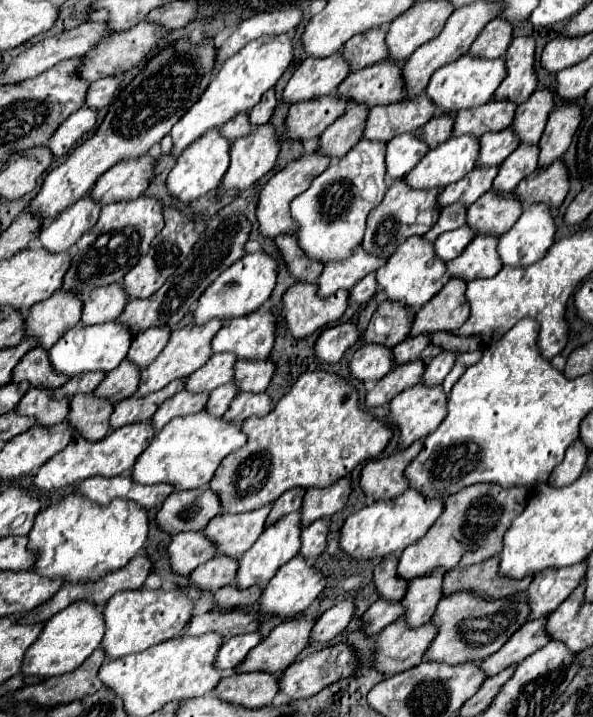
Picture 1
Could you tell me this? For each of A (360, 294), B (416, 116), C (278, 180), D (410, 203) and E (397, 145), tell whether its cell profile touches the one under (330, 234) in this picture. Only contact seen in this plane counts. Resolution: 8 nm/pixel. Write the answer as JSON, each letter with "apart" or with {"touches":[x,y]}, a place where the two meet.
{"A":"apart","B":{"touches":[374,140]},"C":{"touches":[299,194]},"D":{"touches":[369,213]},"E":{"touches":[385,166]}}

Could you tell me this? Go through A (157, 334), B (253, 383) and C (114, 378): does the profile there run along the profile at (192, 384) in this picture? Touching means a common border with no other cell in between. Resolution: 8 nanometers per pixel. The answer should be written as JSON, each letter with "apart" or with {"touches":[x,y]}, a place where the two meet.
{"A":"apart","B":{"touches":[232,370]},"C":"apart"}

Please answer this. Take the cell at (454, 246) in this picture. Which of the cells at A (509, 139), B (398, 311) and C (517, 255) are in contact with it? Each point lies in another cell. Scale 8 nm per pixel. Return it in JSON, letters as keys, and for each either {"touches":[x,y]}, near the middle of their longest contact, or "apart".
{"A":"apart","B":"apart","C":"apart"}

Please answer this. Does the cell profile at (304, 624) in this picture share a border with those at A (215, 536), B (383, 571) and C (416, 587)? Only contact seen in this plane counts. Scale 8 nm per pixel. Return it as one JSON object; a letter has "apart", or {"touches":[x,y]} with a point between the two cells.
{"A":"apart","B":"apart","C":"apart"}

